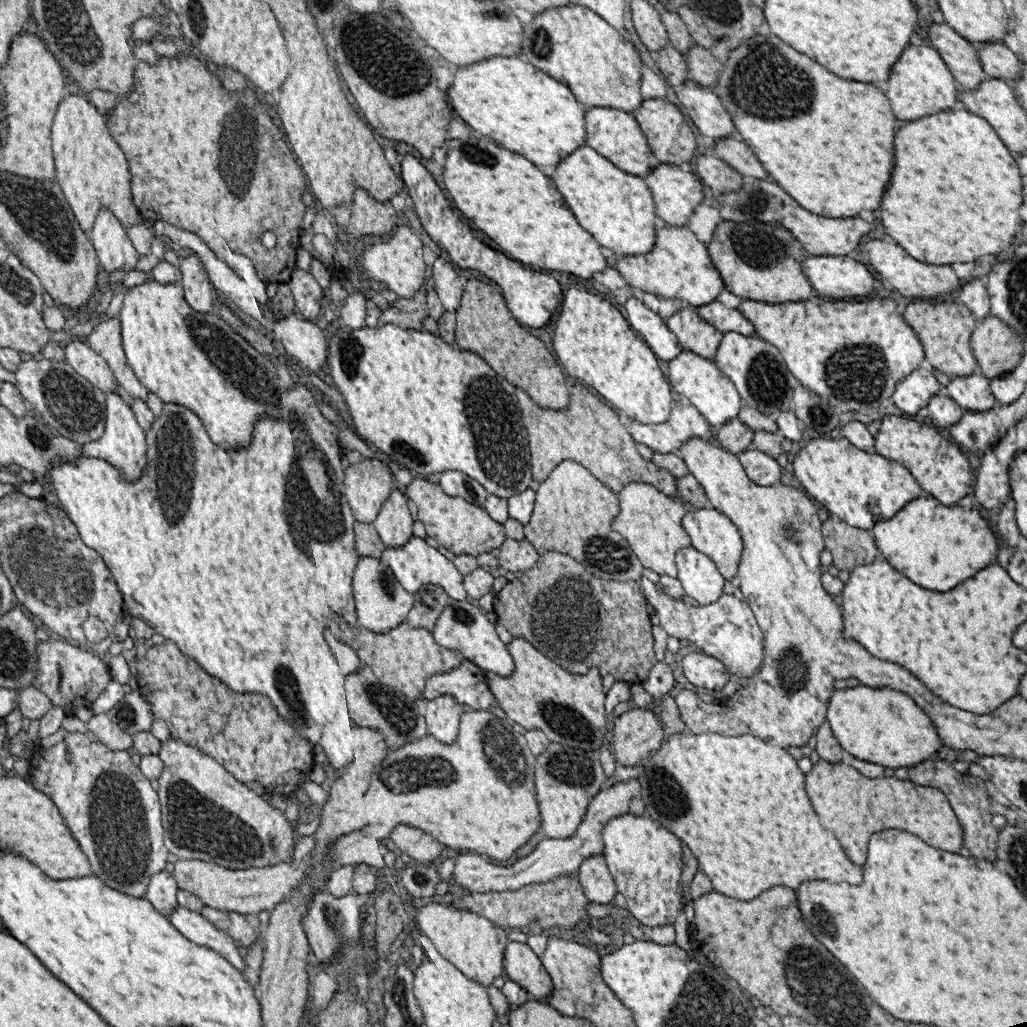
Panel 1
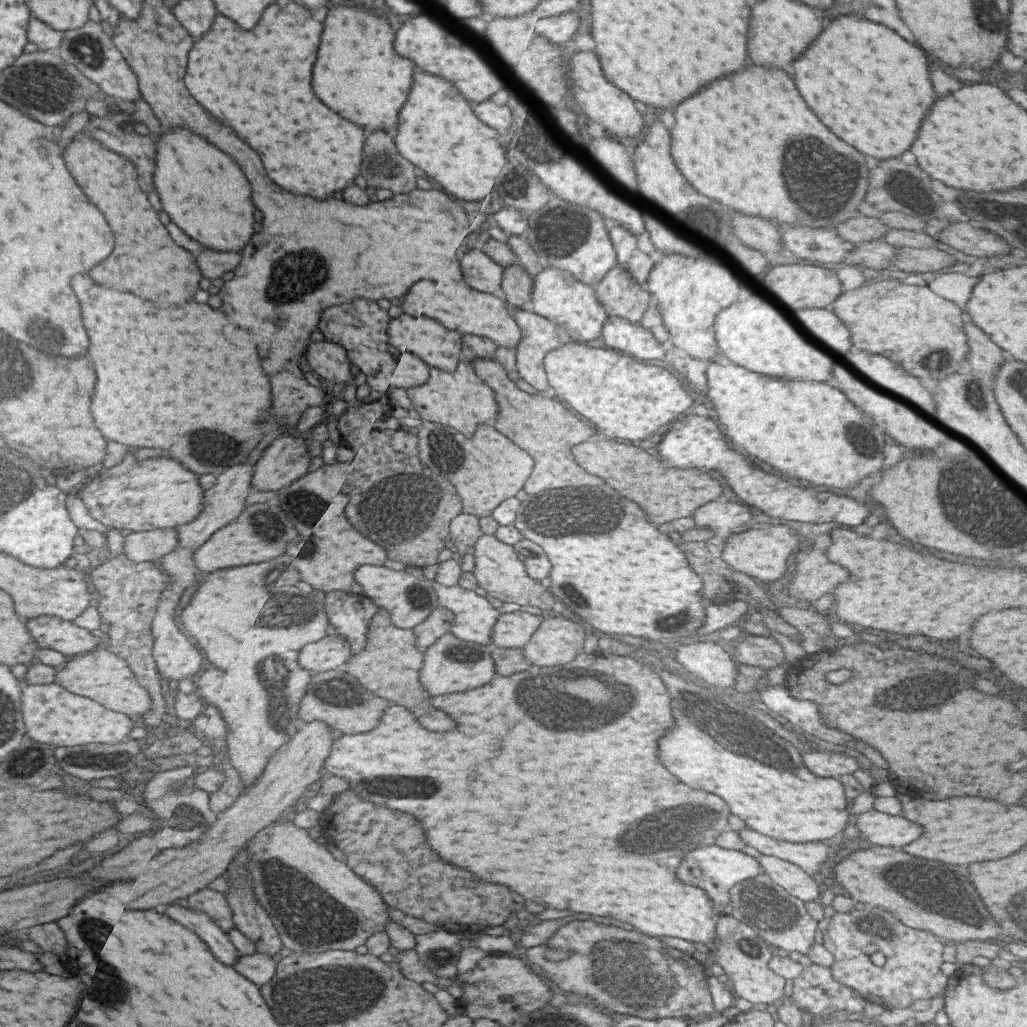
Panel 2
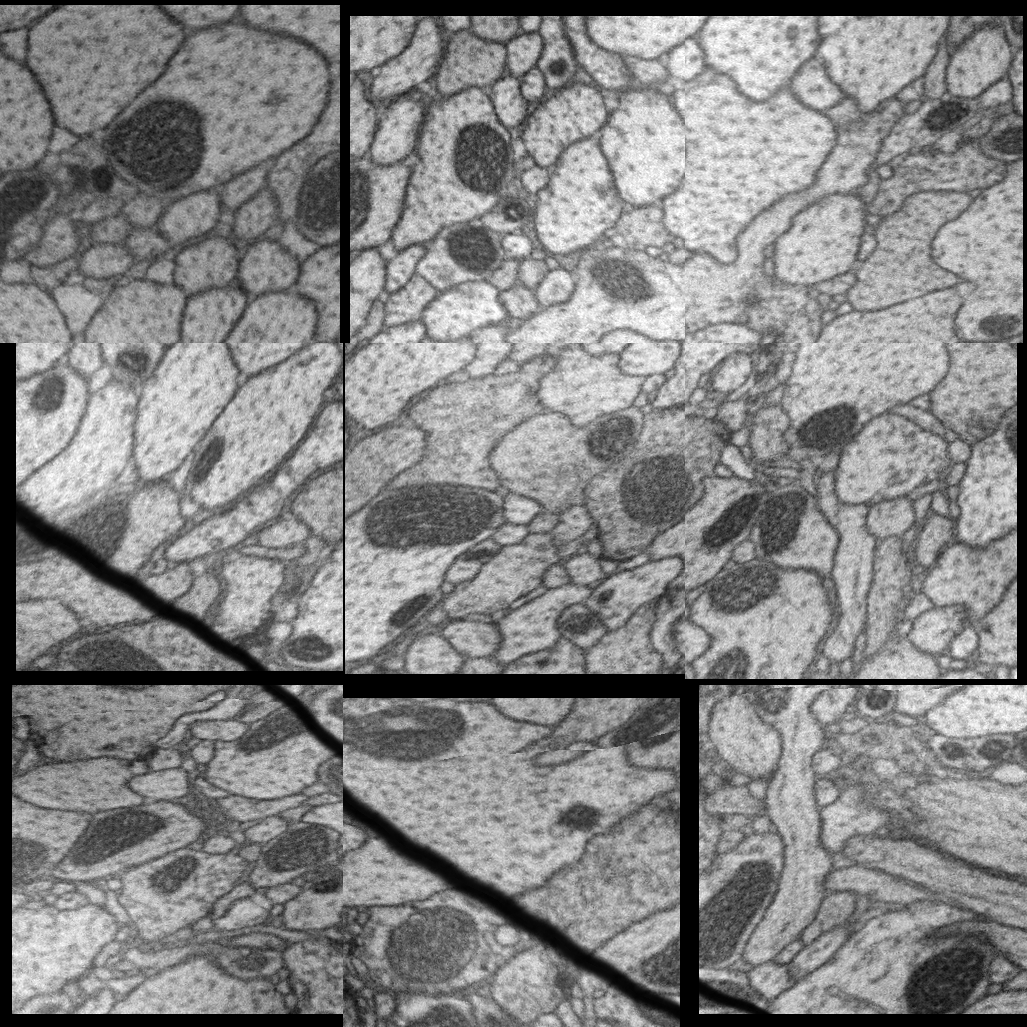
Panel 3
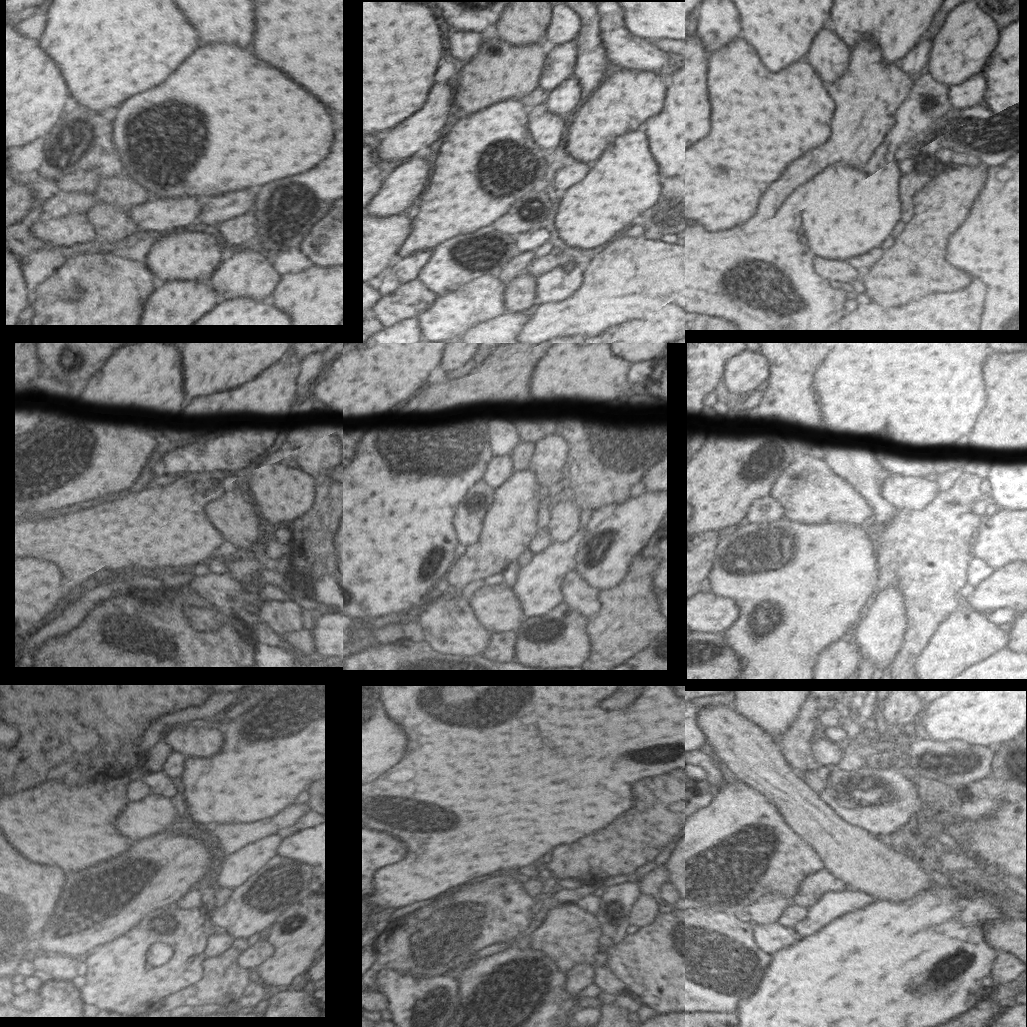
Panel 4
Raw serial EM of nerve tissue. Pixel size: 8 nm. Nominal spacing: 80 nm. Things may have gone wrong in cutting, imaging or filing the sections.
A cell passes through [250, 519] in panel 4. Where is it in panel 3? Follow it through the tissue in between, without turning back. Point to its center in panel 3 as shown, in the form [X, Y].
[195, 605]

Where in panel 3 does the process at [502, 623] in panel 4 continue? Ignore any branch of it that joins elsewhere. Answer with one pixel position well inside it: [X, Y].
[479, 640]

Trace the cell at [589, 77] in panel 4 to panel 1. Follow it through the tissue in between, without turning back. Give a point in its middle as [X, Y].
[977, 431]

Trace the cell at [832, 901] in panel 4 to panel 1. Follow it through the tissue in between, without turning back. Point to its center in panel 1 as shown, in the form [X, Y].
[193, 926]

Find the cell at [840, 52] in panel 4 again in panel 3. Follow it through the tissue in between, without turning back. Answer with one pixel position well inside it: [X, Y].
[812, 85]

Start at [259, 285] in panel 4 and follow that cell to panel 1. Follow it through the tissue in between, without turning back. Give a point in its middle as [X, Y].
[677, 194]

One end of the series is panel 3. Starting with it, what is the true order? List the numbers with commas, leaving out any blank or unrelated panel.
3, 1, 2, 4

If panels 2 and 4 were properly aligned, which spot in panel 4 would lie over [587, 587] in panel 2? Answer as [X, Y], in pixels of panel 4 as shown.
[413, 556]

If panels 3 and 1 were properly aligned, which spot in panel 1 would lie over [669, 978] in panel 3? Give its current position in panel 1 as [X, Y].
[174, 810]

